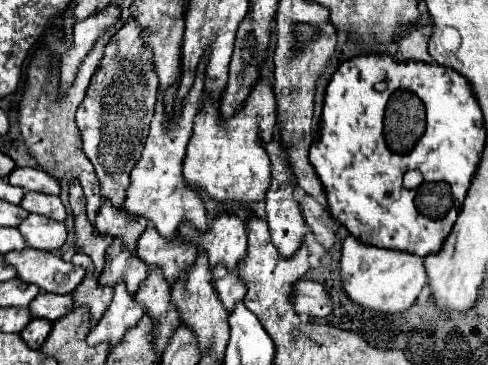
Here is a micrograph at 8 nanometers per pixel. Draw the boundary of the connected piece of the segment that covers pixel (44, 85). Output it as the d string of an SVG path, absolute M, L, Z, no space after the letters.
M102 37L102 41L98 41L98 49L94 49L86 55L86 59L78 71L78 77L76 77L74 85L70 87L66 99L58 99L58 69L50 69L48 53L38 51L28 67L28 83L26 83L26 91L20 101L20 111L18 111L18 125L20 125L20 133L22 133L28 153L54 179L58 179L58 181L78 179L80 181L84 195L86 195L86 209L88 209L90 223L96 221L98 209L102 205L102 197L98 197L98 179L96 179L94 167L82 151L82 139L80 139L78 127L74 123L74 115L76 115L76 109L84 99L86 87L102 59L102 49L108 43L108 39L110 37Z

